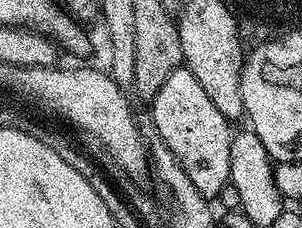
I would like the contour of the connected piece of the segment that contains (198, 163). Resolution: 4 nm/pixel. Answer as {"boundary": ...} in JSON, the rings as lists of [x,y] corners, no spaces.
{"boundary":[[[183,66],[174,70],[174,74],[166,78],[166,82],[162,82],[155,96],[151,97],[150,104],[152,104],[152,124],[156,127],[155,135],[163,144],[170,146],[182,170],[186,170],[186,178],[194,182],[198,194],[209,198],[219,197],[220,191],[230,183],[228,175],[230,174],[230,142],[234,135],[233,125],[215,108],[214,102],[210,102],[210,97],[207,96],[206,90],[202,90],[198,78],[194,78],[194,74],[190,74],[190,70]]]}

